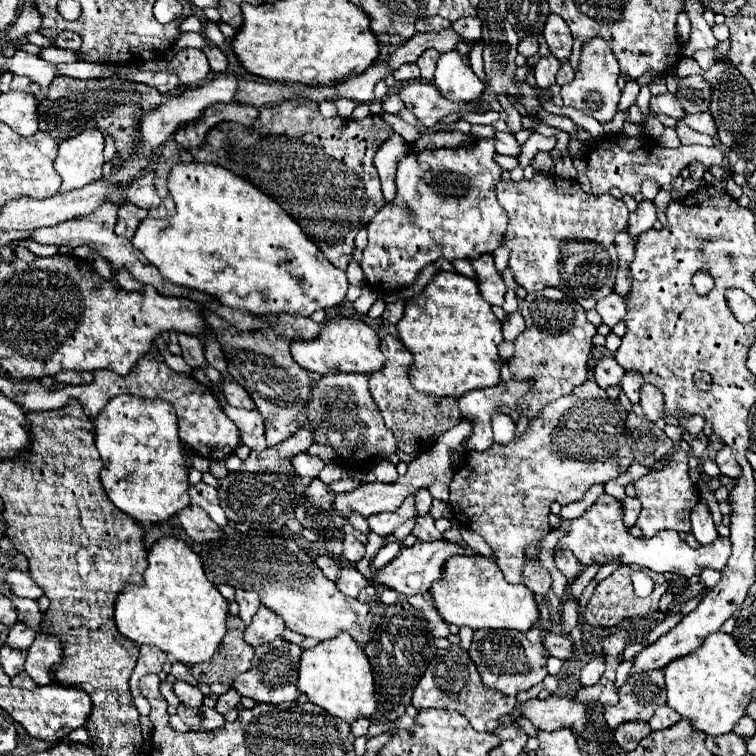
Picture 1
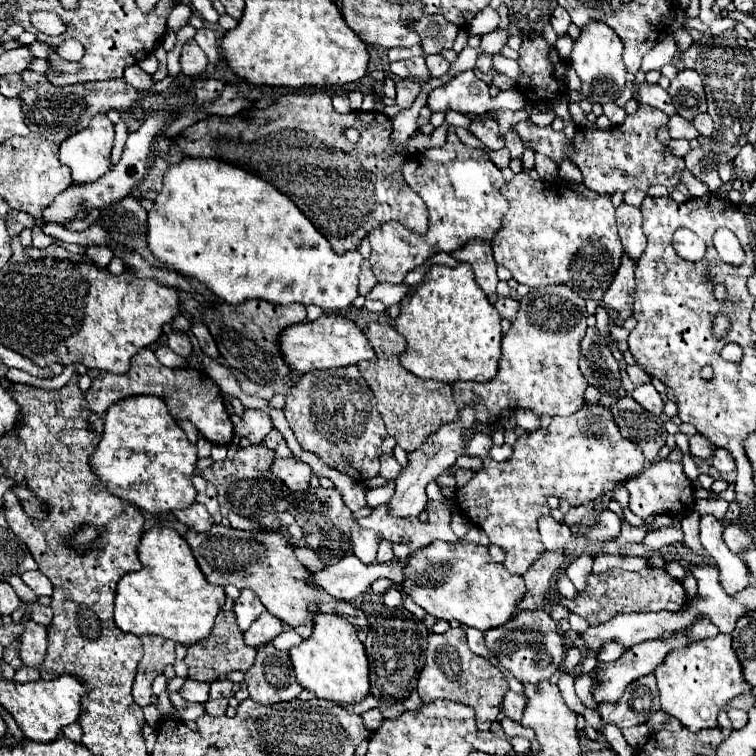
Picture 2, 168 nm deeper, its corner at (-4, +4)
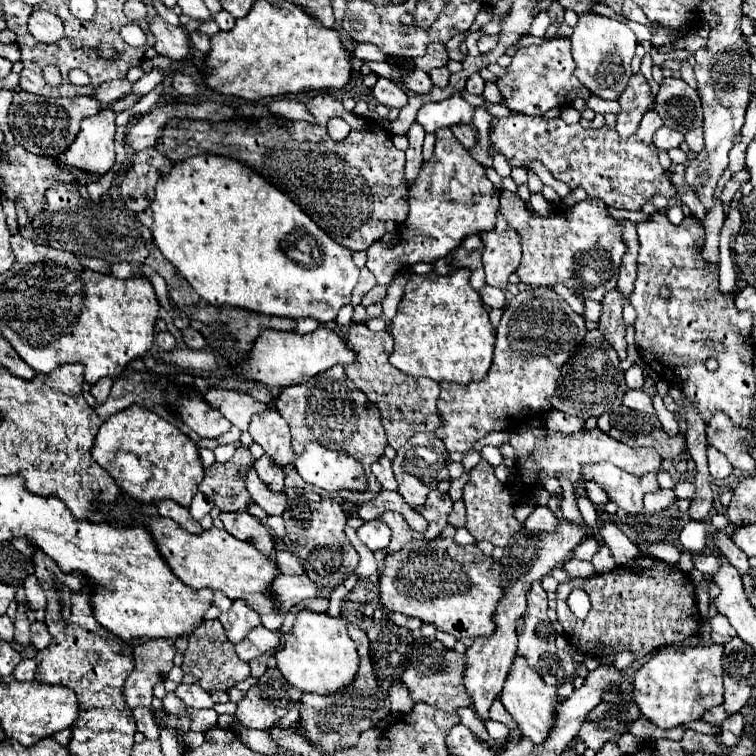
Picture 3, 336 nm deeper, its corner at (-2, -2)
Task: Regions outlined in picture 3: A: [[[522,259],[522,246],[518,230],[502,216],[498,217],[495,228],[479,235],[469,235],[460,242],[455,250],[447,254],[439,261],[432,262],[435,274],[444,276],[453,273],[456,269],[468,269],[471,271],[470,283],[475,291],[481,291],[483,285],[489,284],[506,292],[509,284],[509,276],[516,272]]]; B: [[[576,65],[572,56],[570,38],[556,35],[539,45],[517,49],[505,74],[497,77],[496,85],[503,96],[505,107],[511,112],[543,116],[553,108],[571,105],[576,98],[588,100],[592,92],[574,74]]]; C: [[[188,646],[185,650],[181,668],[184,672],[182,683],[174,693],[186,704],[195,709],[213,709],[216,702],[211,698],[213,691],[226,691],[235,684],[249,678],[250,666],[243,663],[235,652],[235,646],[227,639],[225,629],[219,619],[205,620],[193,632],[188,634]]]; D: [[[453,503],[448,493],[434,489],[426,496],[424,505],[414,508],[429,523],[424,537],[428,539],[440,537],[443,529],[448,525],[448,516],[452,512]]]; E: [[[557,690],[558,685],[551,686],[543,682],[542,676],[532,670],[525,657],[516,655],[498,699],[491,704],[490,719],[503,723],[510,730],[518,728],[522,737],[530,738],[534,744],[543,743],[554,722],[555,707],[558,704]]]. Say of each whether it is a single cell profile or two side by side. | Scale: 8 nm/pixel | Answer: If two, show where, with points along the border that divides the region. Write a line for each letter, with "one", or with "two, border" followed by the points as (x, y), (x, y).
A: two, border (478, 235), (482, 243), (481, 262), (486, 283)
B: one
C: two, border (182, 683), (198, 684), (210, 693)
D: one
E: two, border (498, 698), (508, 713), (518, 727)

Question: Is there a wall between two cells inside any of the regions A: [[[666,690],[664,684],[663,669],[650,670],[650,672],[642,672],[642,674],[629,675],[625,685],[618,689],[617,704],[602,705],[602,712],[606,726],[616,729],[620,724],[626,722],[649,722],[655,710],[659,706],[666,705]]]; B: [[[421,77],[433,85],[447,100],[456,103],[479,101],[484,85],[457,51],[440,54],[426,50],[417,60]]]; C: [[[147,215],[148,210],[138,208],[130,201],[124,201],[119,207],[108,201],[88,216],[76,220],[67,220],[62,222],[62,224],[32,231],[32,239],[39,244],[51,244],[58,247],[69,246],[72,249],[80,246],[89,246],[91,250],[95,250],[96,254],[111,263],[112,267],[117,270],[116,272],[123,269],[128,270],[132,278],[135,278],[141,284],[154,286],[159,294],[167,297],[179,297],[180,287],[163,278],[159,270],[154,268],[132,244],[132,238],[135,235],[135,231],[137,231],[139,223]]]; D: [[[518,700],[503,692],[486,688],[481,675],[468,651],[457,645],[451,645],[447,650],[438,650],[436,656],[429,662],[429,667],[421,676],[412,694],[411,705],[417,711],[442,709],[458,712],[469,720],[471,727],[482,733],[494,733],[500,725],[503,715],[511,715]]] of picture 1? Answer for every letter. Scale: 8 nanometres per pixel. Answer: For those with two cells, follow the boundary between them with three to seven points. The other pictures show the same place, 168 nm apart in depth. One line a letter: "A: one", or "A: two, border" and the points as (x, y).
A: one
B: two, border (440, 54), (435, 64), (432, 80)
C: two, border (118, 207), (116, 209), (113, 230), (118, 235), (131, 240)
D: one

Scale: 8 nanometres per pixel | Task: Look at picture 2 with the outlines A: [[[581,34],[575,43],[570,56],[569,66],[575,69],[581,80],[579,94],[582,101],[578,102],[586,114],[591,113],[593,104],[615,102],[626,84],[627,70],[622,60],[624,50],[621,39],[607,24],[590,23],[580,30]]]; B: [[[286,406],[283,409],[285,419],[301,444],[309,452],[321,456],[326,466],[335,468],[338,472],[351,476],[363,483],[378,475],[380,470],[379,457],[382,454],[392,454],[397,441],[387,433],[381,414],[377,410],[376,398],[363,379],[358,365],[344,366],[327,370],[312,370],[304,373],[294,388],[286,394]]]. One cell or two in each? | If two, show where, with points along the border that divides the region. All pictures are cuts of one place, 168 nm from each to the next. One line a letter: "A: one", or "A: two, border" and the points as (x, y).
A: one
B: one

